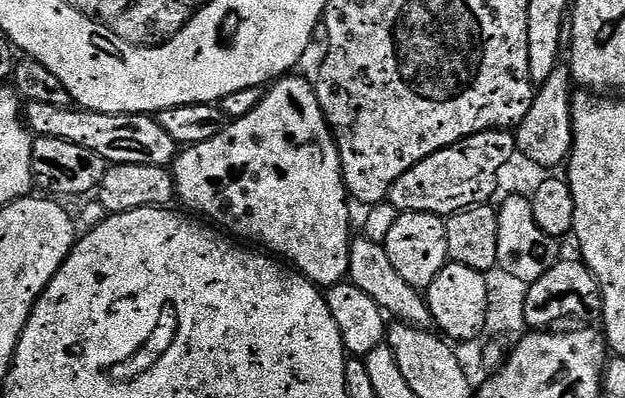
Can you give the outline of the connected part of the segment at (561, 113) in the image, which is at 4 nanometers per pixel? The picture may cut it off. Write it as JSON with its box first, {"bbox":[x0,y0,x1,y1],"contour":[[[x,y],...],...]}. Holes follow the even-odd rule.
{"bbox":[515,63,574,171],"contour":[[[559,63],[548,80],[541,84],[528,115],[516,129],[515,141],[518,144],[518,152],[551,171],[569,160],[574,144],[573,94],[573,70],[569,64]],[[562,73],[566,73],[566,77],[562,77]]]}

